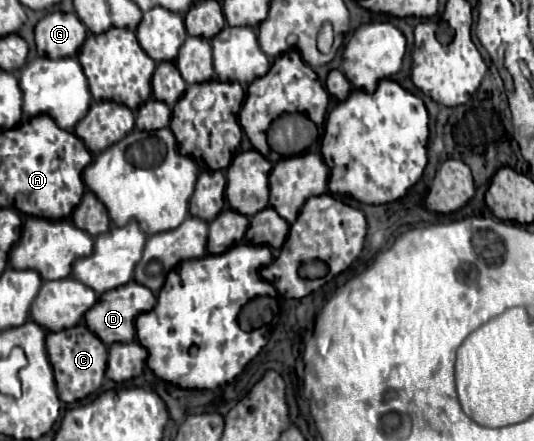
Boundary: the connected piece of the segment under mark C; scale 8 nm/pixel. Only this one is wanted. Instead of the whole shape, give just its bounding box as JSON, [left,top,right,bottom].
[47,324,107,404]

